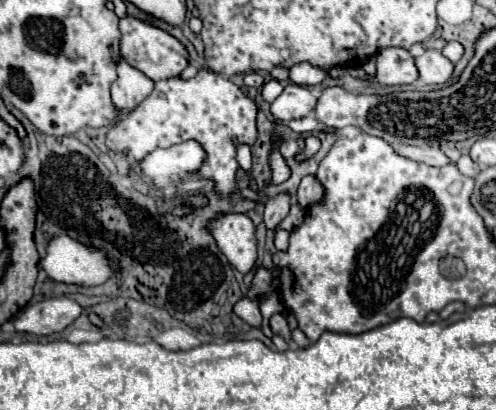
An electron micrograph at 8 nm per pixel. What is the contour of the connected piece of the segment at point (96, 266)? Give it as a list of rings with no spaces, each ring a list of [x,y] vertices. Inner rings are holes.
[[[62,234],[48,242],[46,256],[40,260],[40,268],[56,282],[98,286],[114,274],[116,264],[112,266],[104,252],[92,250],[86,244]]]

